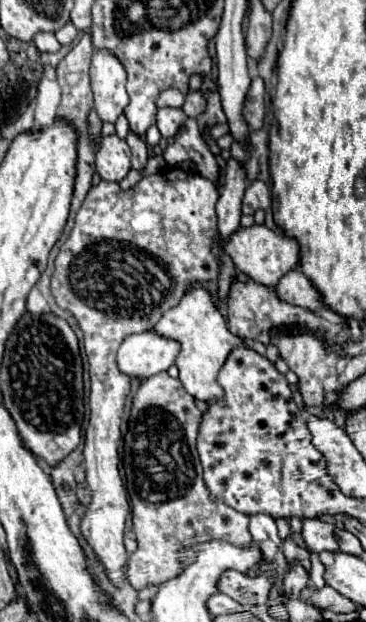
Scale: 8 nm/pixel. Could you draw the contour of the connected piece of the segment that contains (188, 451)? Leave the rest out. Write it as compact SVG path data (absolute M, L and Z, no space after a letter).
M158 373L142 381L134 395L128 433L124 437L124 471L138 541L138 549L128 559L126 577L136 591L176 577L180 571L178 549L190 545L192 539L220 539L236 547L252 545L248 517L218 503L204 483L196 451L200 425L202 411L196 407L196 399L186 393L180 379Z

